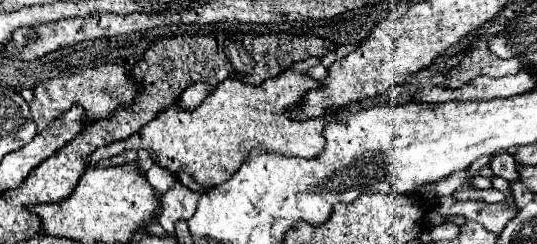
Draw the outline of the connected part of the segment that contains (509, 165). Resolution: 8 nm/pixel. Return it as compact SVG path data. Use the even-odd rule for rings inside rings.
M502 153L502 155L496 155L492 161L490 161L490 169L494 175L498 177L504 177L506 181L518 181L520 175L516 171L516 161L512 155L508 153Z

